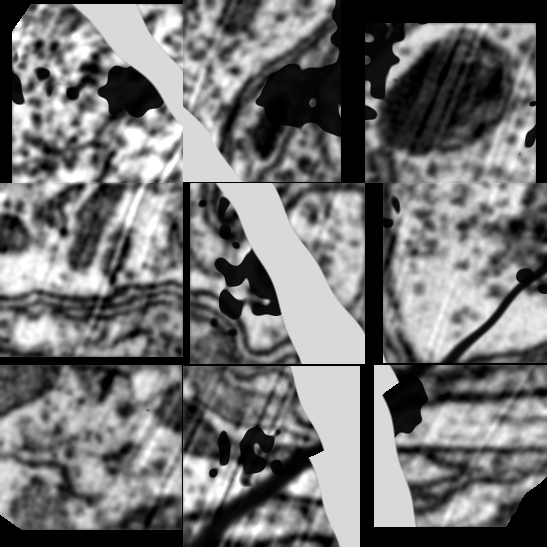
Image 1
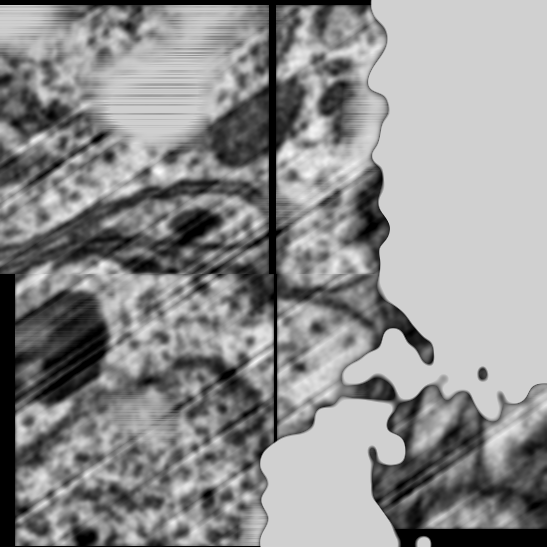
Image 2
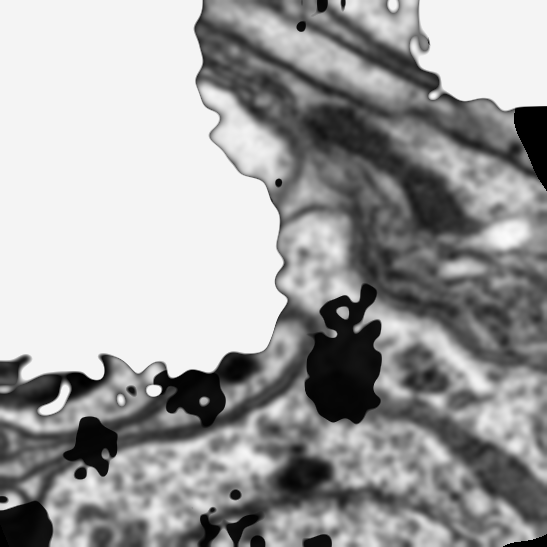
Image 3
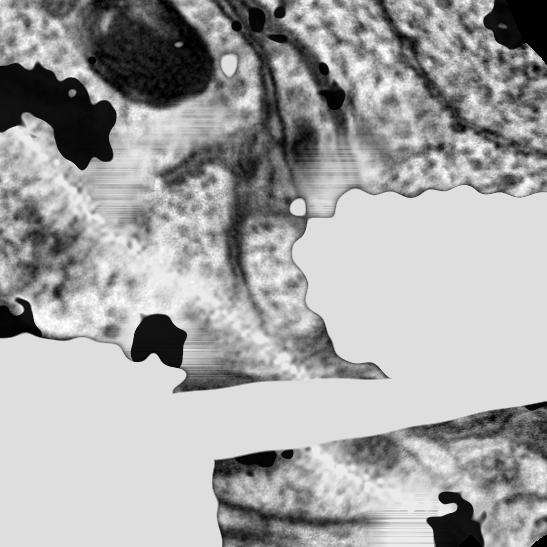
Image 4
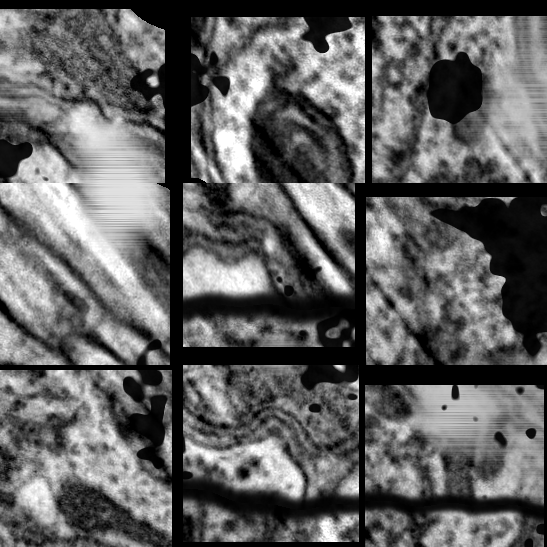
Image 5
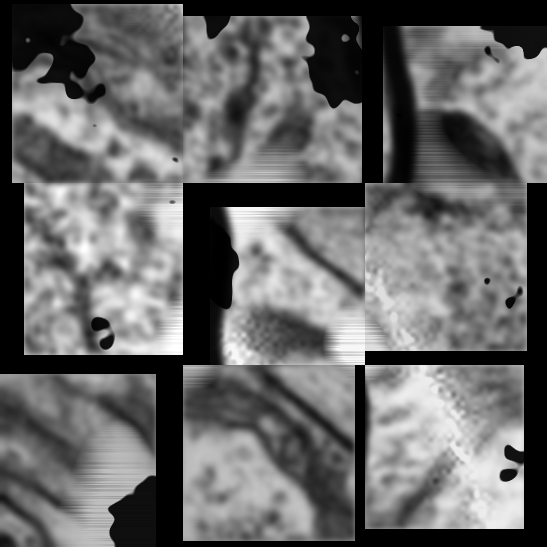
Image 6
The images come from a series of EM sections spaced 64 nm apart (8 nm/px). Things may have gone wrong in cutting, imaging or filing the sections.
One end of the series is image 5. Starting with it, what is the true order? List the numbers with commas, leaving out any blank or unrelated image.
5, 1, 6, 4, 3, 2

